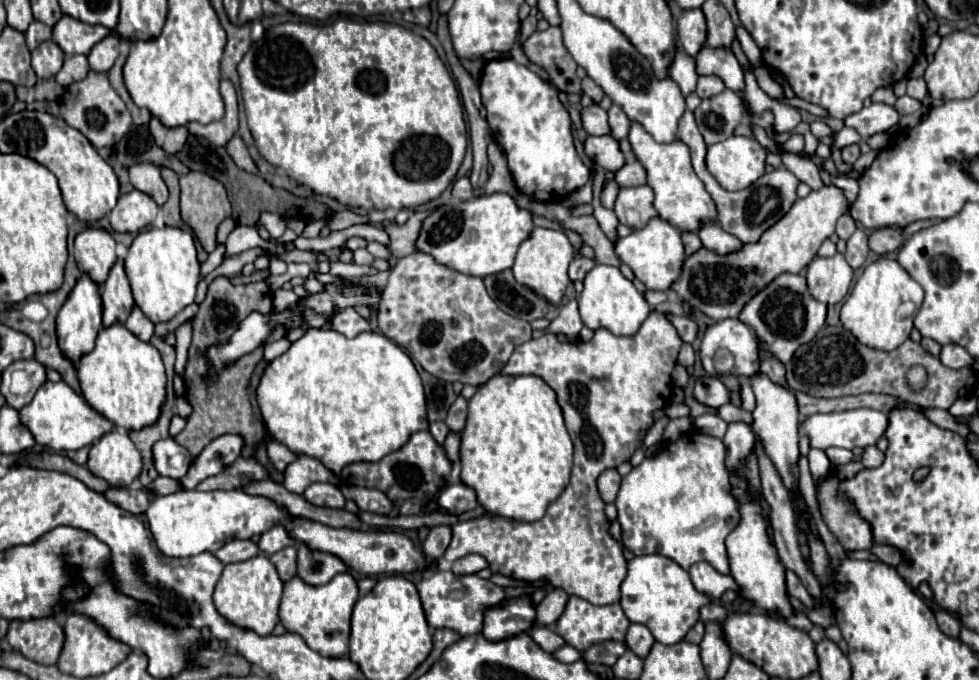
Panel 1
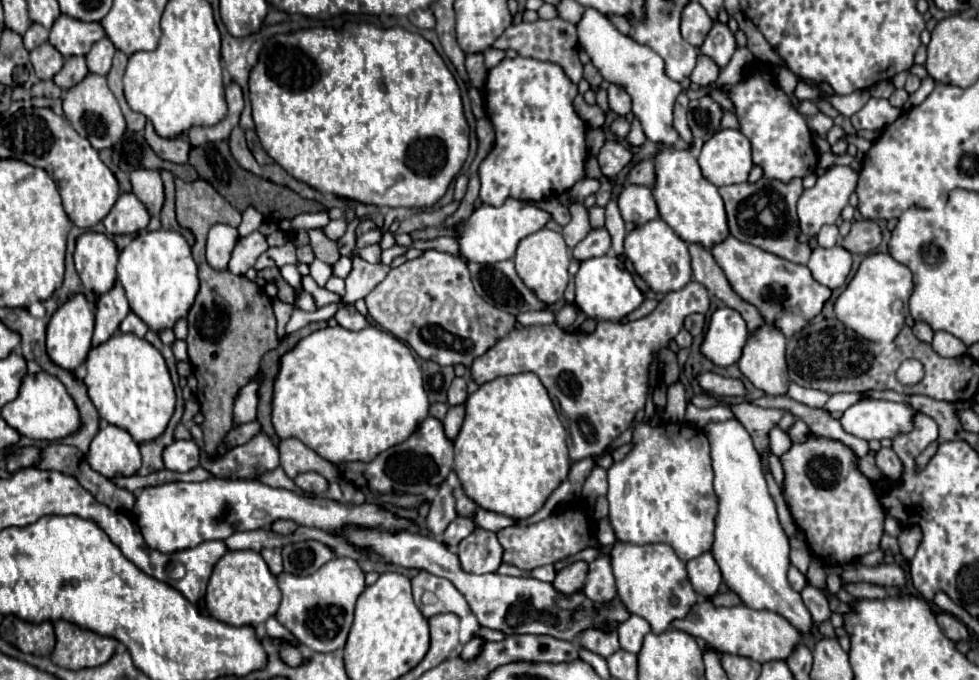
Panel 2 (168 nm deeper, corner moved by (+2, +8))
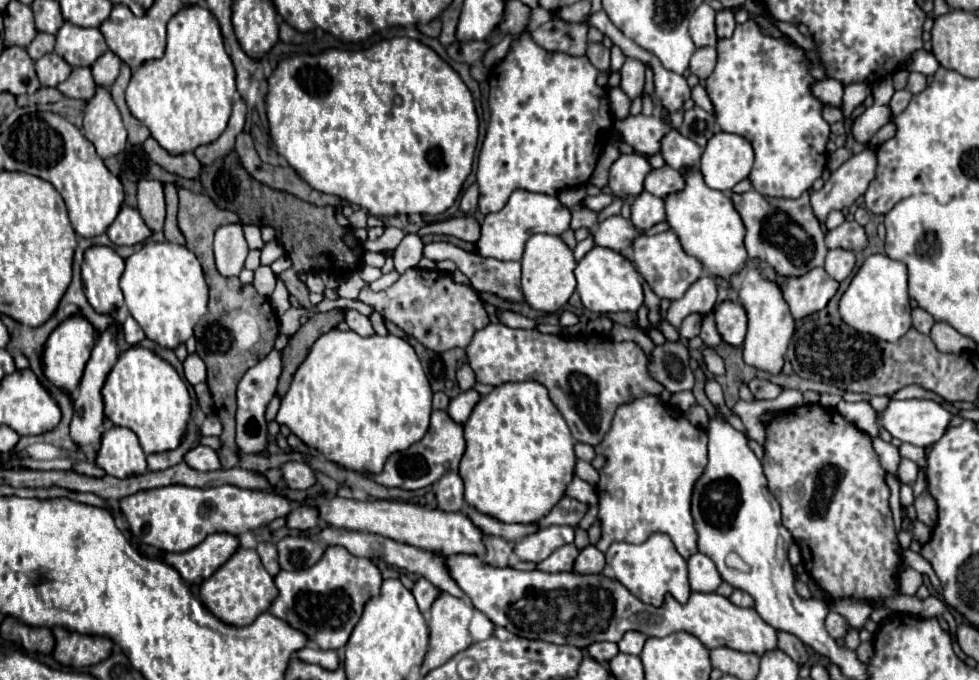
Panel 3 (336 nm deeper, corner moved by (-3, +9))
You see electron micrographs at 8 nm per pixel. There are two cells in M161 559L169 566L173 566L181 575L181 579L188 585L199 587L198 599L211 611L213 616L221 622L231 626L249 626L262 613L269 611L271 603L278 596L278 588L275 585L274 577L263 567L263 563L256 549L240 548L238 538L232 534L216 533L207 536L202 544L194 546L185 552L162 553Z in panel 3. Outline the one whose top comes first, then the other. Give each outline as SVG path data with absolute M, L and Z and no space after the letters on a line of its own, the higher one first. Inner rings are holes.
M216 533L207 536L202 544L185 552L162 553L161 559L173 566L188 585L200 586L209 579L240 548L232 534Z
M238 548L209 579L199 587L198 599L221 622L231 626L249 626L262 613L269 611L273 599L278 596L274 577L263 567L256 549Z

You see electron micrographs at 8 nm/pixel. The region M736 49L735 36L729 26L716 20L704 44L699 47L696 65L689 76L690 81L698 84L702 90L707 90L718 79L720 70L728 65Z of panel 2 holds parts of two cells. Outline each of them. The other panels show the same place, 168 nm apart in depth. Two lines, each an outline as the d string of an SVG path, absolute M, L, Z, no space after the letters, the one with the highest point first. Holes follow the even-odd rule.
M716 20L704 44L699 47L699 54L708 55L722 69L728 65L736 49L735 36L729 26Z
M699 54L689 79L692 83L698 84L702 90L707 90L709 85L718 79L720 70L720 67L708 55Z

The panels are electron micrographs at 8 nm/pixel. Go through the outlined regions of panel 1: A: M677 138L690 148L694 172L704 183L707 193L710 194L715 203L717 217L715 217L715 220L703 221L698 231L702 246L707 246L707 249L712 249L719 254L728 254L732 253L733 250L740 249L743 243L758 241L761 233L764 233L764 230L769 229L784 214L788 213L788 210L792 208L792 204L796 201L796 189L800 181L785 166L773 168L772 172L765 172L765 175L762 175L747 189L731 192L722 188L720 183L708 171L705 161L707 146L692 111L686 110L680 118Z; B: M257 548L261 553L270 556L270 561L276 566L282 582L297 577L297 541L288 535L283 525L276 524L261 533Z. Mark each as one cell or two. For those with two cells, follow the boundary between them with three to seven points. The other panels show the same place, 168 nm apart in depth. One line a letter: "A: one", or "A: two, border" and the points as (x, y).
A: two, border (716, 220), (724, 230), (734, 235), (742, 243)
B: two, border (296, 546), (284, 546), (268, 555)

